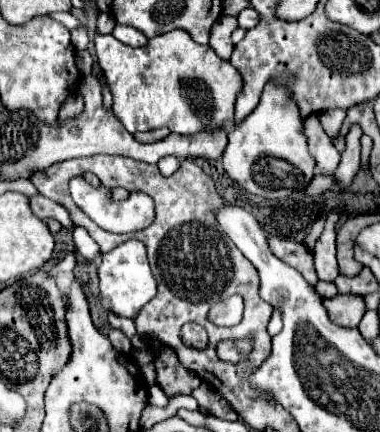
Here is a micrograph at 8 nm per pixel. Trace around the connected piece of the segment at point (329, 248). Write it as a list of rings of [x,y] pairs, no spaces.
[[[329,214],[325,222],[325,230],[319,236],[315,250],[313,250],[313,256],[315,256],[313,262],[315,262],[317,276],[319,280],[327,280],[327,282],[333,282],[333,278],[339,274],[337,260],[335,260],[335,230],[333,230],[337,220],[339,220],[337,214]]]

